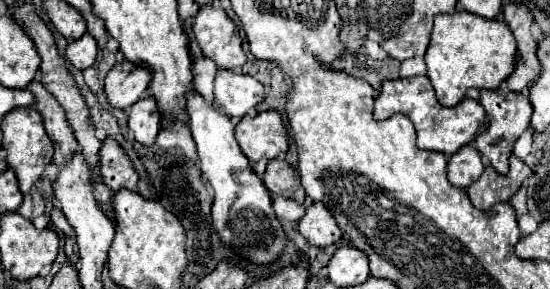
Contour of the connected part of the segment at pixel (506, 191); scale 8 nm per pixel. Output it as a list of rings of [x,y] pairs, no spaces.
[[[512,154],[510,172],[506,176],[496,174],[496,170],[488,166],[484,174],[468,188],[468,196],[478,210],[490,210],[498,202],[508,202],[518,192],[522,182],[530,178],[530,174],[532,170]]]

